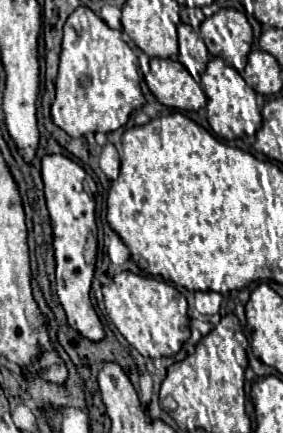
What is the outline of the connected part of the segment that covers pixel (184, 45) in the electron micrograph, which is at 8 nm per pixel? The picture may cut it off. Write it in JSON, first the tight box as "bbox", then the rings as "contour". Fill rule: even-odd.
{"bbox":[177,23,209,83],"contour":[[[180,23],[177,27],[179,61],[197,83],[209,61],[208,49],[197,31],[190,25]]]}

